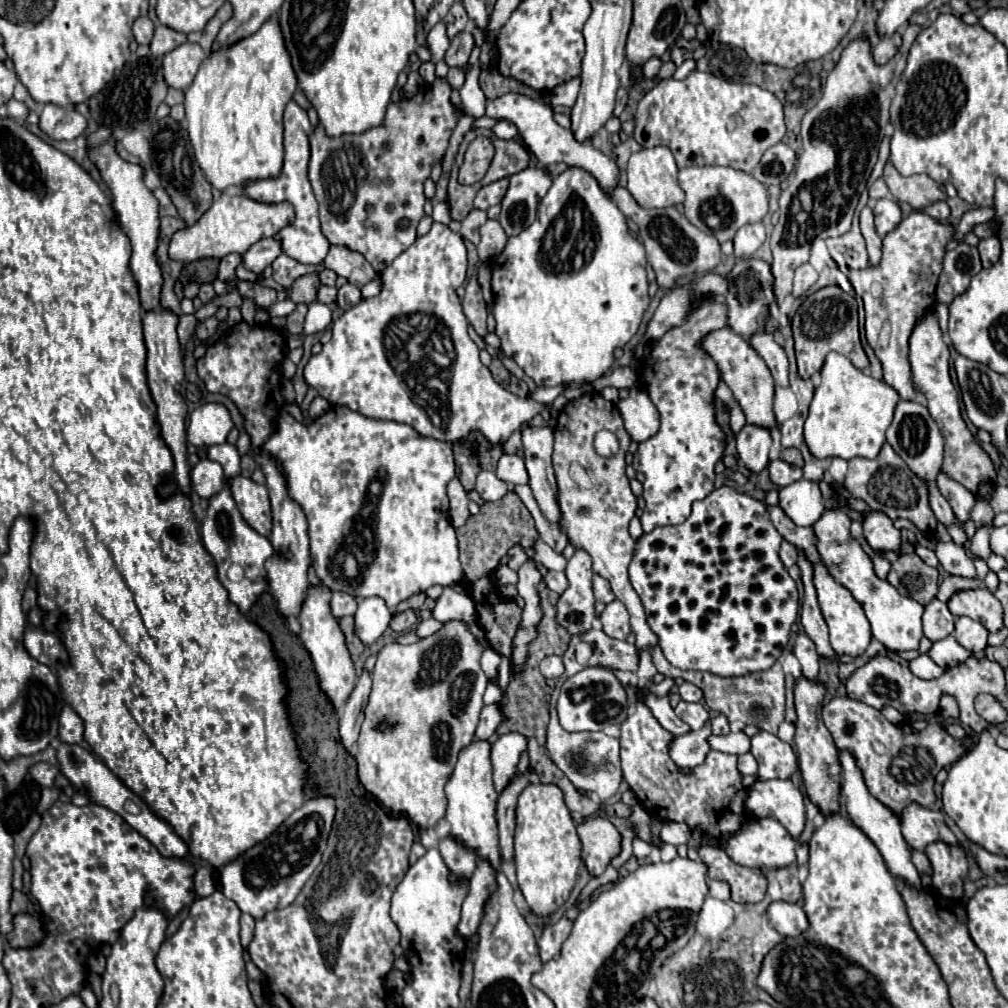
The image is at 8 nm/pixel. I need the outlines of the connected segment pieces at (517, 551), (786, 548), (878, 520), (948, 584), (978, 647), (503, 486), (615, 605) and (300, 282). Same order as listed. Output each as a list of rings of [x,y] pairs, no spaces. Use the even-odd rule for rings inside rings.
[[[521,545],[511,547],[511,549],[509,549],[509,555],[511,555],[511,561],[508,562],[508,566],[513,571],[517,572],[519,567],[521,567],[521,563],[527,559],[527,555],[525,555],[525,551],[523,551]]]
[[[789,541],[781,543],[781,561],[783,561],[785,567],[795,565],[795,561],[797,561],[797,547],[791,545]]]
[[[879,511],[867,513],[863,521],[863,529],[865,529],[863,537],[867,539],[871,549],[881,551],[881,553],[900,550],[900,531],[893,527],[893,521],[885,513],[879,513]]]
[[[947,577],[941,585],[939,585],[939,593],[937,593],[937,599],[939,601],[949,601],[955,593],[959,591],[967,591],[967,589],[985,589],[985,583],[979,579],[979,577],[973,577],[973,579],[967,579],[967,577]]]
[[[959,617],[953,631],[953,637],[957,639],[957,643],[973,653],[983,651],[987,647],[987,635],[989,631],[979,621],[973,621],[969,617]]]
[[[483,471],[477,477],[477,493],[485,499],[485,501],[499,501],[505,497],[505,493],[509,491],[507,483],[501,481],[493,471]]]
[[[617,599],[605,605],[605,611],[599,615],[599,621],[603,625],[603,631],[613,639],[623,641],[631,633],[629,613],[627,613],[625,605],[621,601],[617,601]]]
[[[315,273],[305,275],[305,277],[299,277],[299,279],[291,285],[291,291],[289,291],[291,301],[293,301],[295,305],[299,305],[299,303],[309,305],[309,303],[317,301],[319,285],[321,285],[321,283],[319,283],[319,277],[317,277]]]

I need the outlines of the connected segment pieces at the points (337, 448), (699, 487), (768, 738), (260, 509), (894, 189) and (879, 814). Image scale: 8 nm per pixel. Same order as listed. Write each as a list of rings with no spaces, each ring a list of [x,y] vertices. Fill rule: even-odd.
[[[331,407],[321,417],[317,417],[311,425],[303,425],[295,421],[287,411],[281,411],[275,417],[275,429],[269,435],[269,439],[261,447],[267,455],[275,457],[281,465],[281,471],[287,479],[287,491],[289,497],[301,505],[307,521],[309,521],[309,537],[311,537],[311,557],[313,557],[313,569],[321,581],[323,587],[331,591],[343,591],[357,599],[365,597],[381,597],[389,609],[395,609],[401,601],[409,599],[415,593],[427,591],[431,585],[453,585],[461,581],[461,561],[459,561],[459,543],[455,537],[455,527],[449,523],[449,499],[447,499],[447,483],[455,477],[455,461],[453,461],[453,449],[451,445],[443,441],[435,441],[431,437],[421,437],[405,423],[397,421],[379,421],[363,417],[361,413],[355,413],[347,407]],[[373,481],[381,483],[381,489],[377,493],[371,493],[369,487]]]
[[[707,301],[707,305],[699,305],[699,309],[687,317],[687,325],[667,331],[661,341],[653,345],[649,363],[643,365],[641,385],[645,385],[661,415],[661,429],[655,437],[639,443],[633,461],[635,471],[645,473],[643,497],[647,505],[641,515],[643,535],[657,527],[683,523],[691,513],[693,501],[713,491],[713,467],[725,449],[725,435],[713,417],[713,391],[719,381],[719,371],[715,361],[697,345],[709,331],[725,325],[727,309],[723,309],[723,303]]]
[[[759,731],[751,737],[751,755],[759,763],[758,774],[743,776],[742,783],[751,787],[758,779],[789,779],[797,771],[797,755],[793,747],[777,735]]]
[[[239,475],[231,479],[231,491],[237,503],[237,509],[241,511],[247,525],[253,527],[259,535],[269,537],[271,535],[271,505],[269,505],[267,487]]]
[[[887,163],[883,179],[885,179],[891,195],[897,201],[909,203],[917,211],[923,211],[925,207],[929,207],[937,201],[947,201],[945,187],[941,183],[935,183],[927,175],[903,177],[897,173],[897,169],[891,163]]]
[[[843,751],[841,753],[841,769],[843,769],[843,789],[845,789],[845,795],[847,795],[847,815],[849,819],[875,843],[875,847],[879,849],[879,853],[883,855],[889,871],[895,875],[895,877],[903,877],[903,881],[911,881],[911,885],[919,885],[921,889],[921,879],[919,879],[919,873],[915,869],[915,865],[911,863],[909,859],[909,847],[901,835],[901,819],[891,813],[885,805],[881,805],[871,793],[869,789],[865,787],[863,783],[863,777],[861,777],[861,771],[859,767],[855,765],[855,759],[851,757],[851,753]]]

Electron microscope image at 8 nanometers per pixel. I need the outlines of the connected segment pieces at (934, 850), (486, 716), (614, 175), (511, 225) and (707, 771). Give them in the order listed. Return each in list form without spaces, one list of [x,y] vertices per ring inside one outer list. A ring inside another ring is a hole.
[[[935,841],[927,845],[925,849],[931,869],[933,869],[933,887],[947,899],[961,899],[963,897],[963,885],[969,873],[967,855],[961,847],[951,847],[941,841]]]
[[[487,705],[487,707],[483,707],[483,711],[481,711],[481,721],[479,721],[475,739],[477,739],[477,741],[487,741],[487,739],[495,733],[495,729],[497,729],[497,725],[499,725],[499,717],[501,717],[499,705]]]
[[[505,93],[493,101],[487,103],[487,117],[493,117],[493,119],[507,119],[511,123],[517,125],[519,129],[519,135],[523,139],[523,143],[527,145],[527,149],[537,157],[537,161],[541,165],[553,165],[553,163],[567,163],[567,165],[573,165],[573,167],[581,167],[585,169],[587,173],[591,173],[597,183],[601,185],[601,189],[611,197],[613,189],[619,185],[619,167],[617,163],[605,155],[603,151],[599,151],[591,139],[585,139],[583,143],[575,139],[573,131],[571,129],[565,129],[561,127],[555,119],[553,119],[553,111],[551,107],[543,105],[543,103],[537,103],[525,95],[519,95],[519,93]]]
[[[527,167],[523,173],[509,177],[509,191],[501,201],[499,225],[507,237],[519,235],[537,219],[539,199],[545,197],[551,187],[551,179],[541,167]]]
[[[637,705],[635,713],[631,713],[627,721],[621,725],[623,777],[651,817],[657,817],[661,821],[683,821],[691,827],[701,827],[705,833],[709,833],[717,841],[723,841],[723,837],[729,837],[731,833],[735,833],[735,829],[739,829],[739,825],[743,825],[743,821],[747,821],[749,817],[743,805],[747,791],[741,785],[741,773],[737,771],[737,757],[729,753],[721,753],[721,751],[711,751],[703,765],[697,765],[695,769],[691,769],[691,775],[683,775],[667,753],[667,741],[671,741],[671,737],[673,735],[667,733],[655,721],[655,717],[651,717],[651,711],[645,705]]]

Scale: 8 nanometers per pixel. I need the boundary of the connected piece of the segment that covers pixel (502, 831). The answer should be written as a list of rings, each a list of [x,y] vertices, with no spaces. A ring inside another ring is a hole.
[[[529,773],[519,775],[497,801],[497,823],[499,823],[499,841],[501,841],[501,857],[503,861],[513,859],[513,831],[515,831],[515,805],[519,793],[529,785]]]

